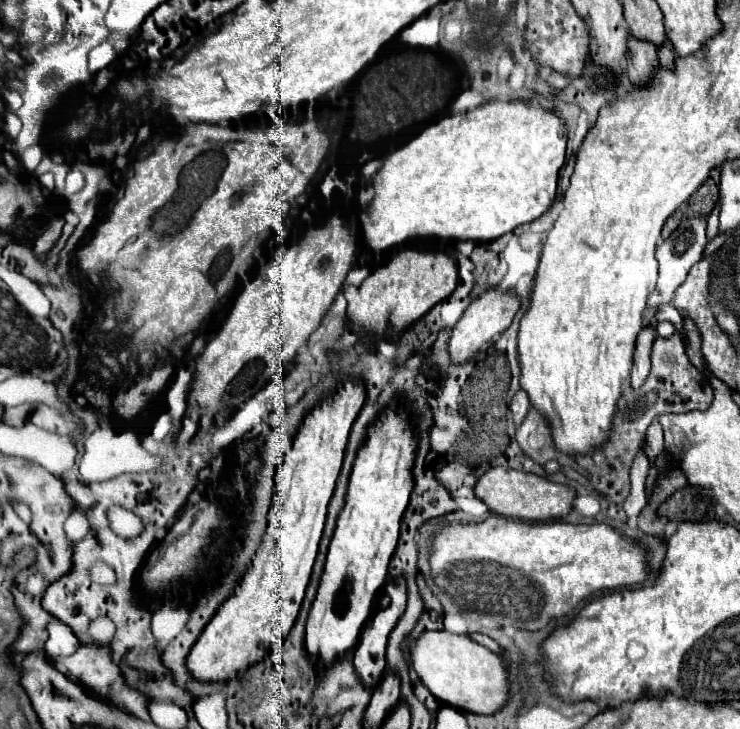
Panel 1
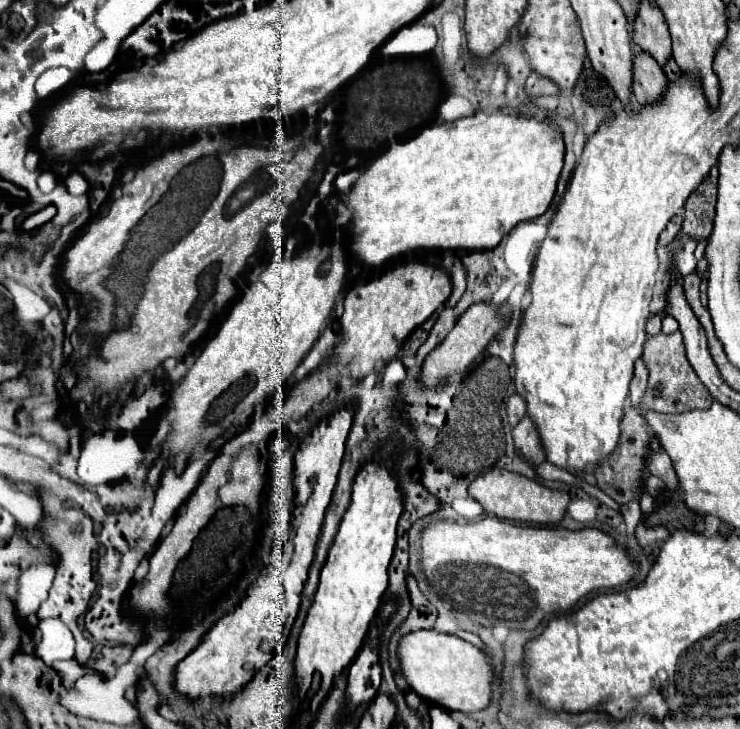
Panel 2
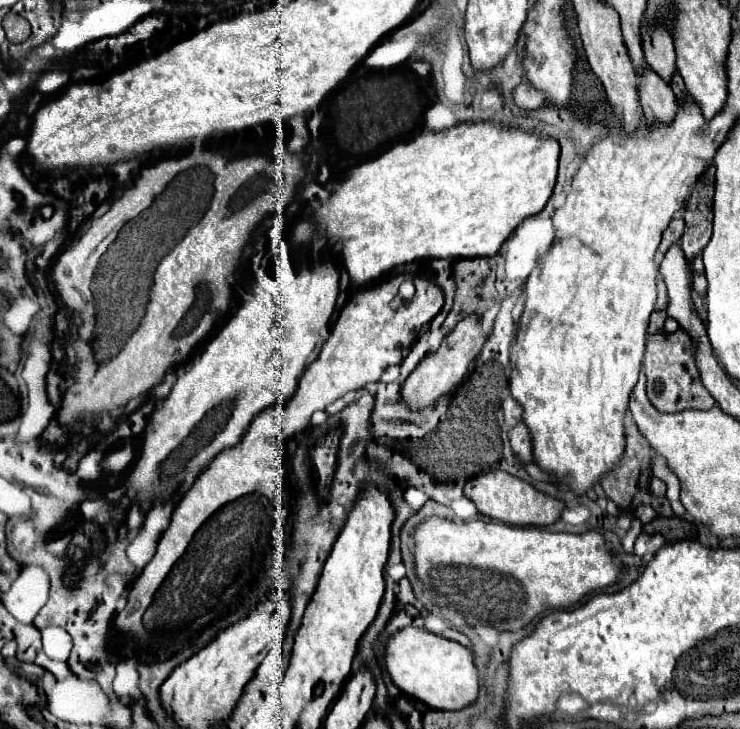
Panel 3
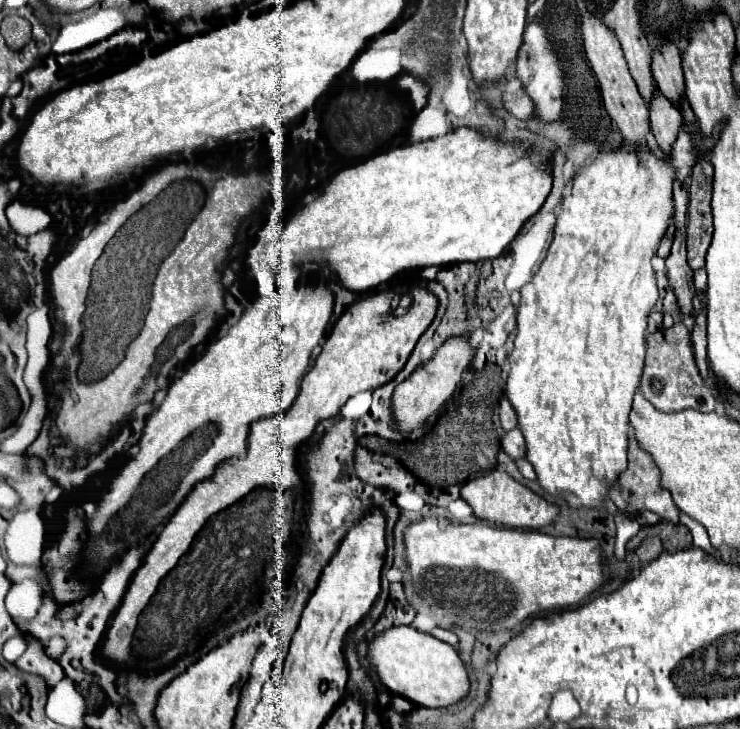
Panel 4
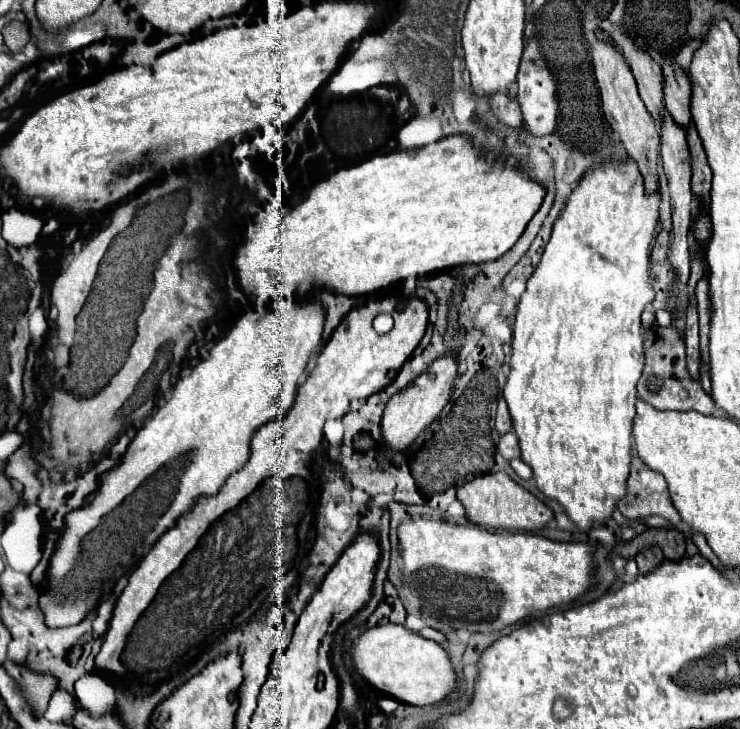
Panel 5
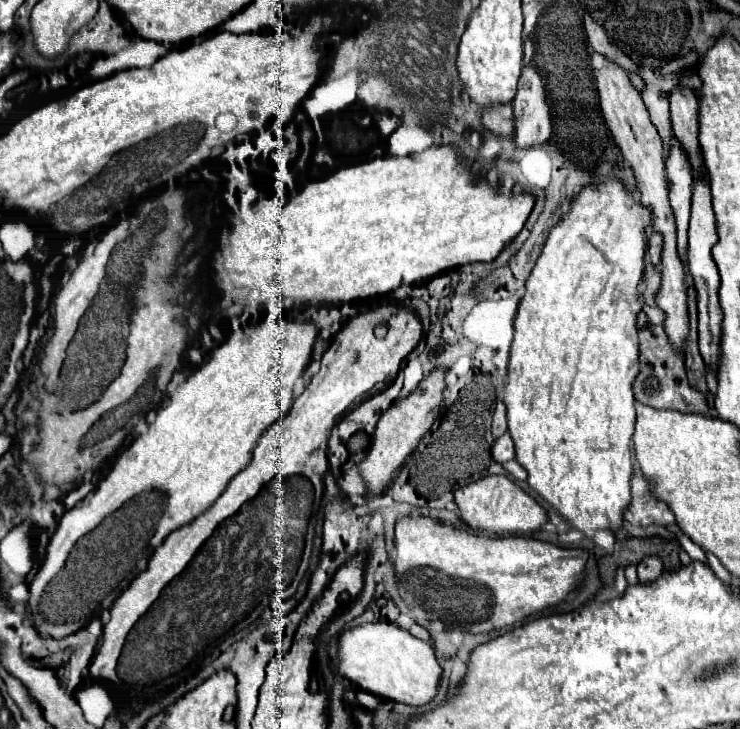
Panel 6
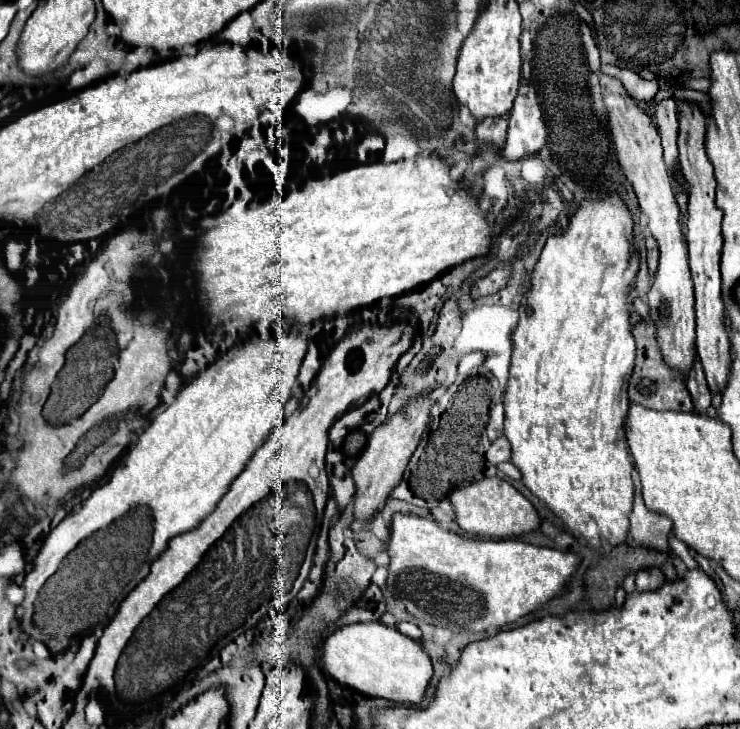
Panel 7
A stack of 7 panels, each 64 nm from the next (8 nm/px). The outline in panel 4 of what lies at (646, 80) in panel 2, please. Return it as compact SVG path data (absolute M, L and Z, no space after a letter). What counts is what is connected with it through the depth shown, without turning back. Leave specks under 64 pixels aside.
M656 88L656 96L648 102L650 108L650 128L656 136L656 142L660 148L670 148L676 140L676 132L680 130L682 114L672 104L672 100L664 98L664 94Z

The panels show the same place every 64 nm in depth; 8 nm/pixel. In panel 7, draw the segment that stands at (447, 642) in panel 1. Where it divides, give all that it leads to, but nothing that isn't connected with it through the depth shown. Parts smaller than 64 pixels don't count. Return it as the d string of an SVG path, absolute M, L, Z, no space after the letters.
M382 622L342 626L326 638L322 652L322 668L326 674L370 698L420 704L434 674L432 660L422 642L412 640L394 626L386 626Z

